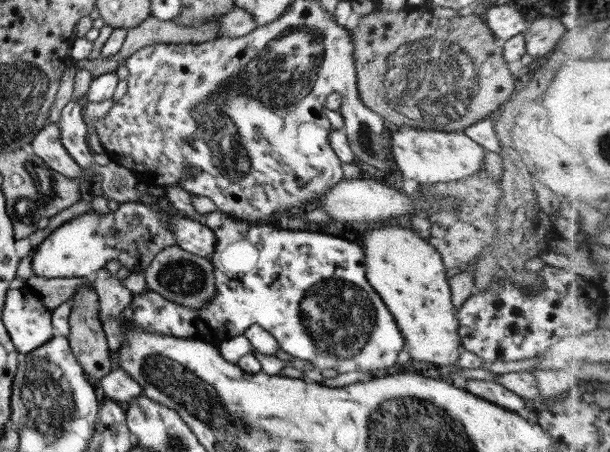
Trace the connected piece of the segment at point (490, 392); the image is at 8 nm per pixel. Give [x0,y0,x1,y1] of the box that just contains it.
[468,381,524,413]

